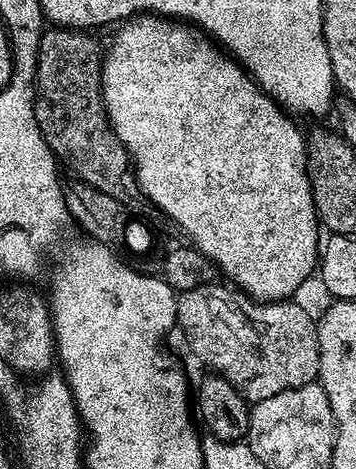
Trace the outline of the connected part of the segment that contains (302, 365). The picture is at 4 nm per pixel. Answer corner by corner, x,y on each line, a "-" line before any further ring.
204,284
192,290
184,290
175,303
178,329
187,333
192,352
211,369
208,371
229,380
229,384
242,392
251,404
269,396
277,396
277,392
301,388
318,379
319,327
316,319
307,315
305,307
298,306
295,300
261,303
238,289
215,285

